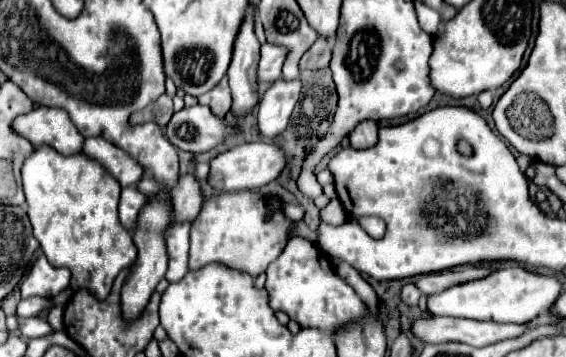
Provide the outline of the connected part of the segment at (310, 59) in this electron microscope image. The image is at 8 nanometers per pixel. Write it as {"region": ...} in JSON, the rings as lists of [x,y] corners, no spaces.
{"region":[[[319,36],[319,38],[315,40],[315,44],[303,54],[299,66],[301,66],[301,70],[303,70],[303,68],[309,68],[309,70],[325,68],[325,66],[329,66],[331,56],[333,56],[333,42],[323,40],[323,38]]]}

